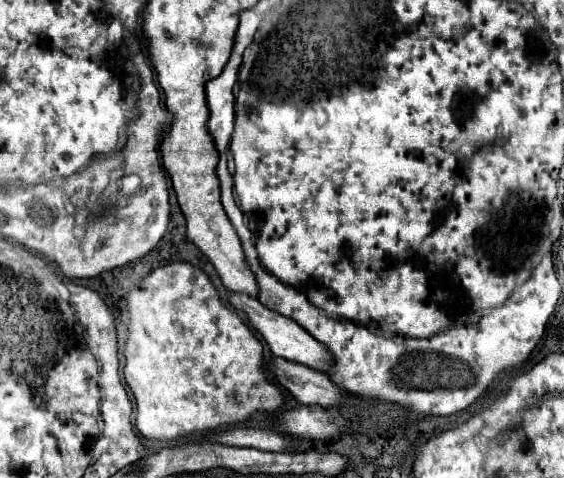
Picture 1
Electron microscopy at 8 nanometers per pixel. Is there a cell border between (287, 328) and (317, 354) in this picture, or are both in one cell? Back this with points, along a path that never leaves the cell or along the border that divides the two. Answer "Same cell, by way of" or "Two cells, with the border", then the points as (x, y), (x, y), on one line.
Same cell, by way of (313, 348)

